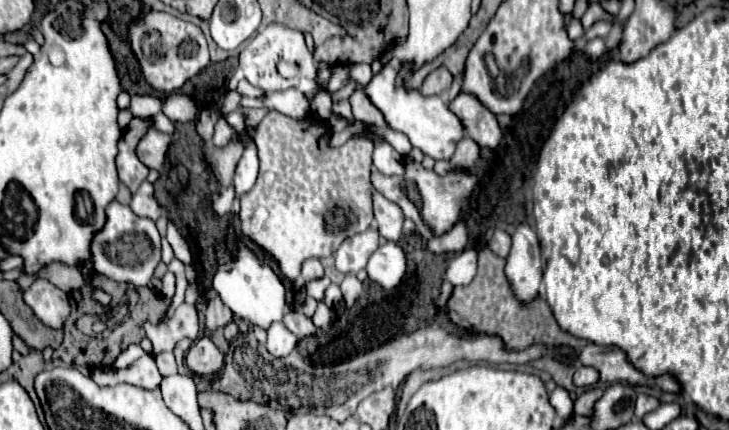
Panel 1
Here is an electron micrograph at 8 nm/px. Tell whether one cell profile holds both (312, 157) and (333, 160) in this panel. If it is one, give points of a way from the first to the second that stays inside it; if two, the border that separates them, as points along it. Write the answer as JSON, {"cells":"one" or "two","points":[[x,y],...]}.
{"cells":"one","points":[[320,164]]}

